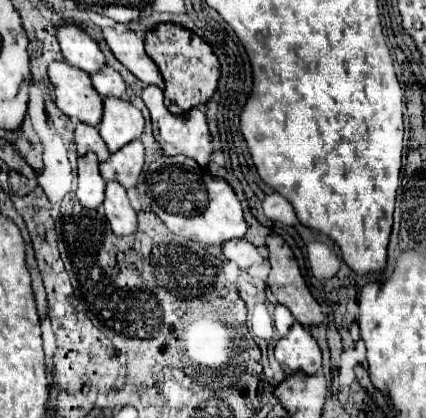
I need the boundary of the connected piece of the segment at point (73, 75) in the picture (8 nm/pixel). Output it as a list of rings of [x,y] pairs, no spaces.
[[[52,62],[48,76],[54,86],[56,106],[72,120],[98,126],[102,118],[102,96],[94,90],[90,76],[68,62]]]

